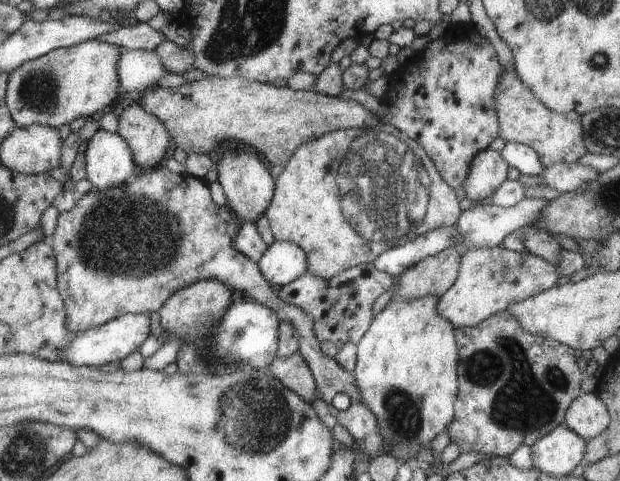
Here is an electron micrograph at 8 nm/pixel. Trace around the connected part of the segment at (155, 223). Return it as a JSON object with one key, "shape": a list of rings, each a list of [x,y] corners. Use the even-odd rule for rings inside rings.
{"shape":[[[162,164],[160,167],[156,166],[153,171],[134,177],[130,185],[124,189],[107,193],[105,190],[89,190],[77,198],[69,211],[58,212],[56,228],[50,242],[58,259],[58,286],[65,301],[67,329],[71,333],[80,333],[125,314],[150,313],[161,308],[169,297],[189,284],[199,280],[219,280],[232,291],[237,289],[253,301],[274,310],[279,322],[289,322],[294,327],[295,337],[299,341],[299,353],[316,383],[316,397],[326,403],[336,423],[347,429],[359,446],[359,452],[364,453],[368,461],[385,452],[386,441],[379,433],[375,416],[360,398],[353,372],[348,372],[334,357],[328,358],[322,352],[320,343],[313,335],[313,320],[301,308],[283,303],[276,289],[262,276],[258,264],[233,247],[233,235],[237,229],[235,219],[225,207],[217,207],[211,201],[209,189],[203,180],[195,179],[191,174],[171,172]],[[341,392],[347,393],[350,397],[350,404],[345,410],[337,410],[331,404],[335,393]]]}

